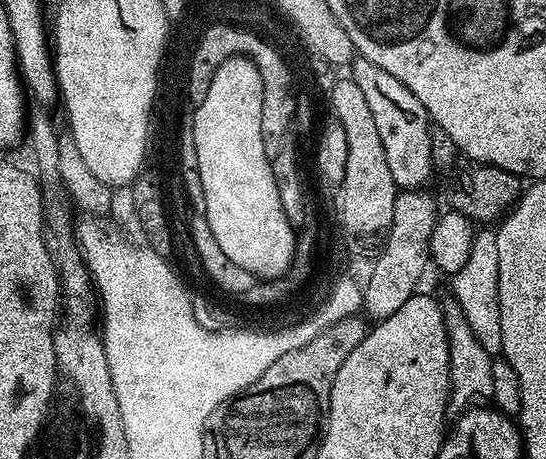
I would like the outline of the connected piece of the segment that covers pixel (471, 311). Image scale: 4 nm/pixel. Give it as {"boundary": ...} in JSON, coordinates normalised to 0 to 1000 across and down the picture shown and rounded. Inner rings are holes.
{"boundary":[[[883,495],[874,501],[864,556],[857,556],[857,573],[842,582],[822,606],[832,627],[828,651],[837,658],[842,678],[872,721],[872,739],[886,747],[886,765],[899,773],[919,767],[919,732],[916,730],[916,651],[912,649],[912,610],[916,608],[916,553],[908,538],[908,505],[903,497]]]}

